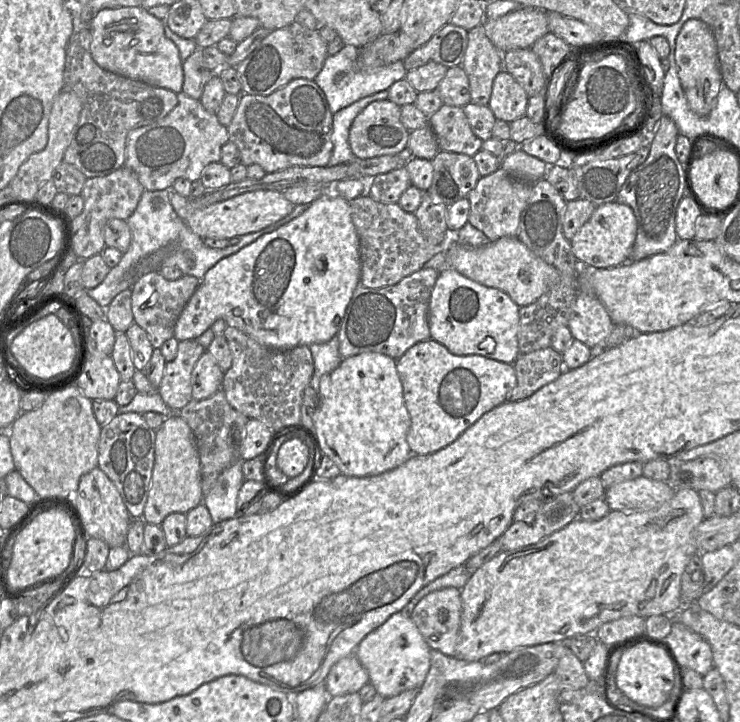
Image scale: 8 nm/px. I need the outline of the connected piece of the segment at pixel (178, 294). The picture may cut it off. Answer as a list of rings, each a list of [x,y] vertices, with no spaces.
[[[152,271],[139,278],[132,286],[133,321],[146,332],[154,349],[160,349],[167,340],[173,338],[177,319],[199,284],[200,280],[191,275],[183,275],[177,280],[169,281],[158,271]]]

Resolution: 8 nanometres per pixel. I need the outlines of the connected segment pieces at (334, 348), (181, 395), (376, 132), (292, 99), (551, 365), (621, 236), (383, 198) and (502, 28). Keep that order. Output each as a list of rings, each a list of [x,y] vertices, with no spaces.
[[[336,334],[327,342],[311,344],[309,348],[314,363],[310,386],[318,393],[320,378],[337,368],[342,360],[339,353],[338,335]]]
[[[196,340],[181,341],[175,358],[166,362],[158,394],[172,412],[179,412],[193,399],[192,370],[204,352]]]
[[[390,100],[375,101],[365,107],[354,119],[349,131],[349,145],[359,159],[382,155],[406,154],[410,132],[401,122],[401,107]]]
[[[298,78],[267,96],[242,93],[227,131],[241,153],[241,164],[258,164],[266,173],[274,173],[291,167],[326,167],[333,150],[332,128],[333,114],[322,89],[314,80]]]
[[[552,346],[520,354],[513,364],[517,385],[507,399],[512,402],[530,397],[545,385],[556,380],[563,372],[562,354]]]
[[[617,201],[599,205],[590,219],[570,240],[572,252],[584,264],[594,268],[613,268],[630,260],[637,234],[637,220],[630,206]]]
[[[404,166],[374,177],[370,197],[383,204],[397,203],[402,193],[410,187],[411,180]]]
[[[523,7],[497,19],[485,19],[482,25],[487,37],[502,53],[513,49],[531,48],[540,37],[549,32],[547,12],[532,7]]]

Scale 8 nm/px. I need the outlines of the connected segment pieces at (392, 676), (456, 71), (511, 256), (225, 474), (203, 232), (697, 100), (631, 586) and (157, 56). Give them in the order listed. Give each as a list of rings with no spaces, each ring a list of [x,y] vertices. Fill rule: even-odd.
[[[401,610],[366,635],[354,654],[367,670],[377,694],[389,698],[405,690],[421,688],[430,668],[430,650],[411,614]]]
[[[461,66],[448,68],[435,91],[445,105],[464,107],[471,102],[469,79]]]
[[[503,237],[482,247],[462,245],[450,238],[442,251],[446,253],[446,267],[477,283],[504,291],[520,307],[536,302],[559,280],[557,270],[537,257],[517,237]]]
[[[238,460],[225,469],[203,498],[202,503],[209,510],[214,524],[237,516],[238,493],[244,482],[243,461]]]
[[[170,189],[170,204],[186,226],[202,239],[231,239],[257,232],[286,217],[295,208],[282,192],[272,190],[247,192],[203,209],[194,209],[189,205],[188,197]]]
[[[692,18],[683,24],[676,38],[675,61],[690,109],[698,116],[706,117],[714,108],[724,83],[718,63],[716,41],[711,28],[704,21]]]
[[[678,488],[674,496],[656,509],[643,511],[611,510],[603,518],[587,521],[578,517],[564,528],[543,538],[538,543],[513,550],[503,550],[478,568],[461,589],[462,618],[456,656],[466,661],[479,661],[493,653],[509,653],[519,648],[549,642],[567,643],[581,634],[594,634],[597,628],[624,616],[648,618],[654,615],[672,615],[682,607],[681,577],[692,556],[699,552],[693,539],[694,529],[704,520],[699,494],[692,488]]]
[[[142,6],[100,10],[91,20],[90,53],[104,70],[161,87],[178,94],[182,91],[183,62],[177,46],[166,37],[163,21]]]

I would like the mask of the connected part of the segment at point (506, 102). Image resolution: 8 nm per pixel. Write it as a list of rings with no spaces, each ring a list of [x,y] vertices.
[[[505,69],[494,78],[488,103],[496,119],[508,123],[526,115],[529,96],[518,81]]]

